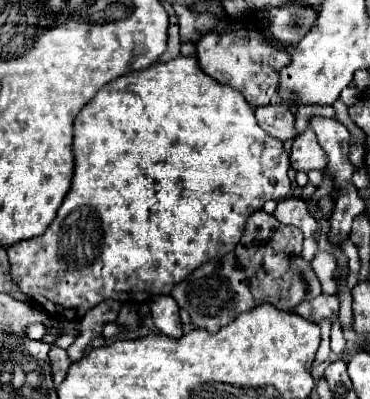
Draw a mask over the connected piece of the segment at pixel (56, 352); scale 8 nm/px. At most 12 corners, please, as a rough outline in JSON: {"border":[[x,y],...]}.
{"border":[[52,347],[54,381],[62,383],[68,367],[72,365],[68,353]]}

